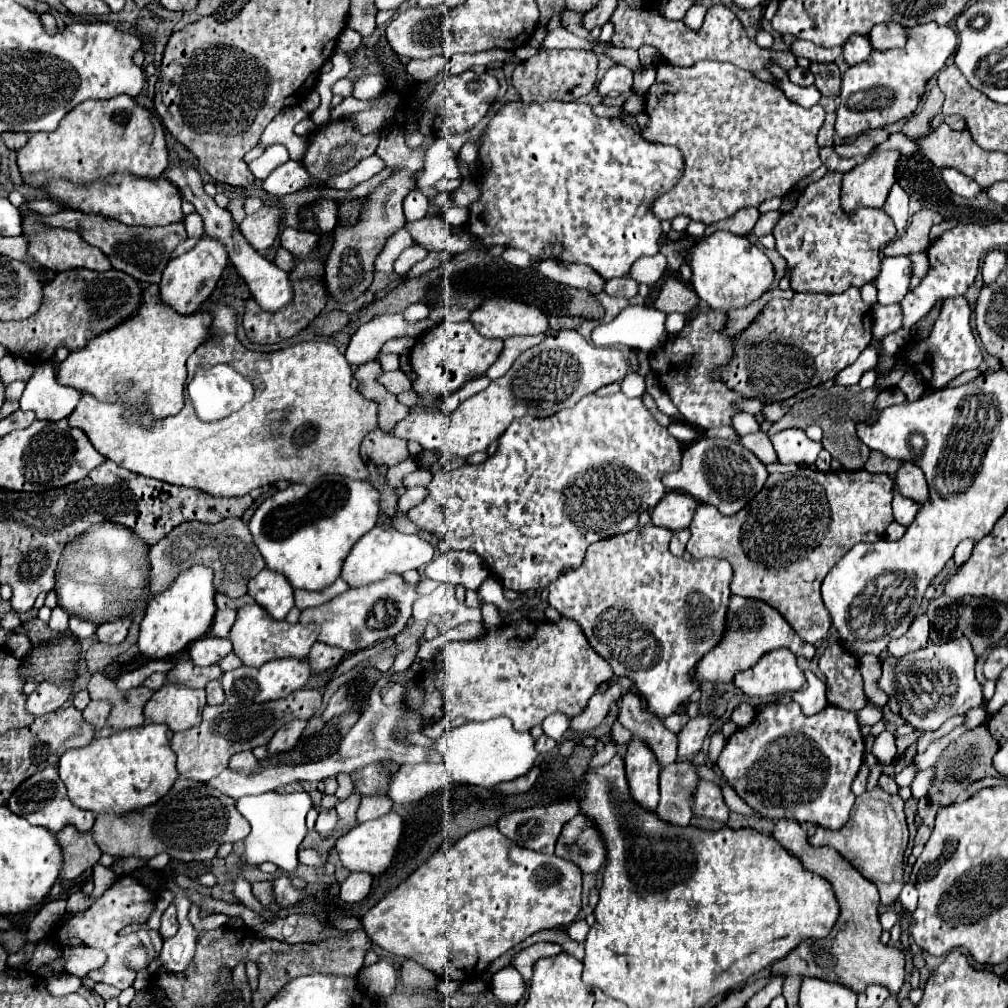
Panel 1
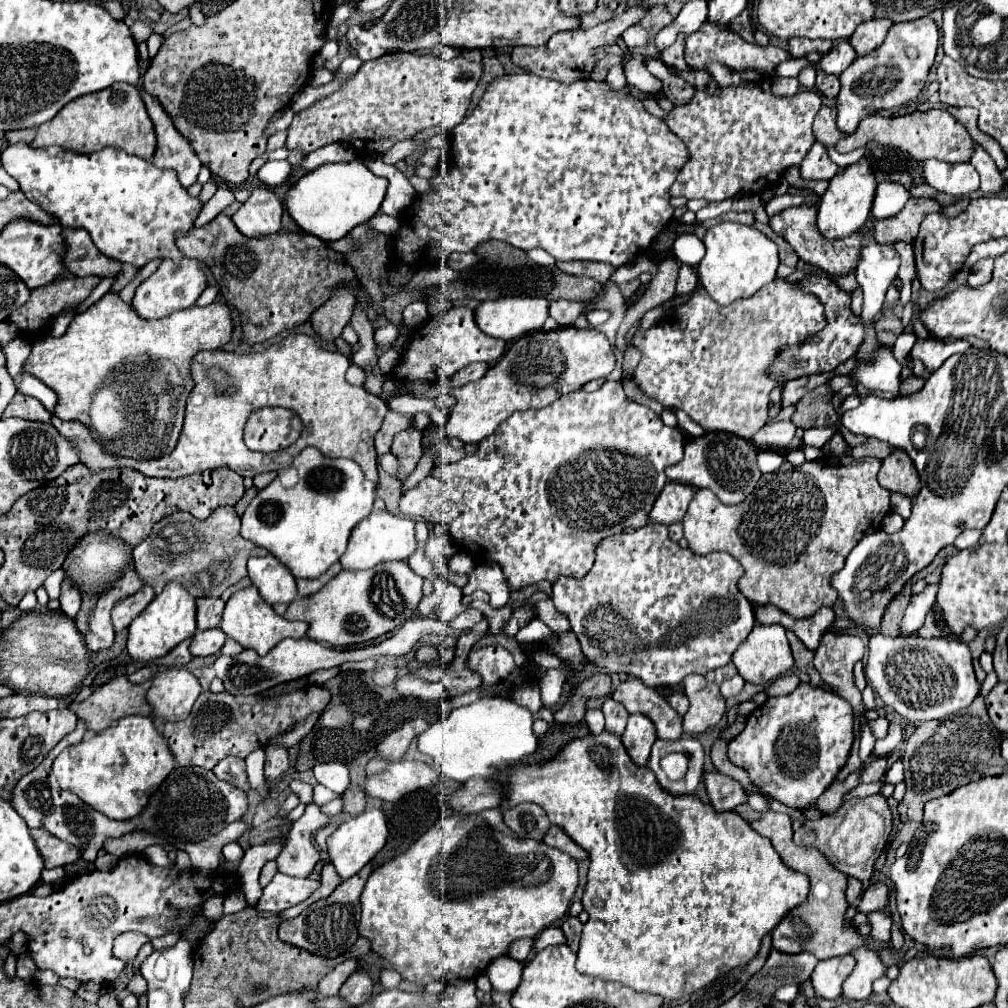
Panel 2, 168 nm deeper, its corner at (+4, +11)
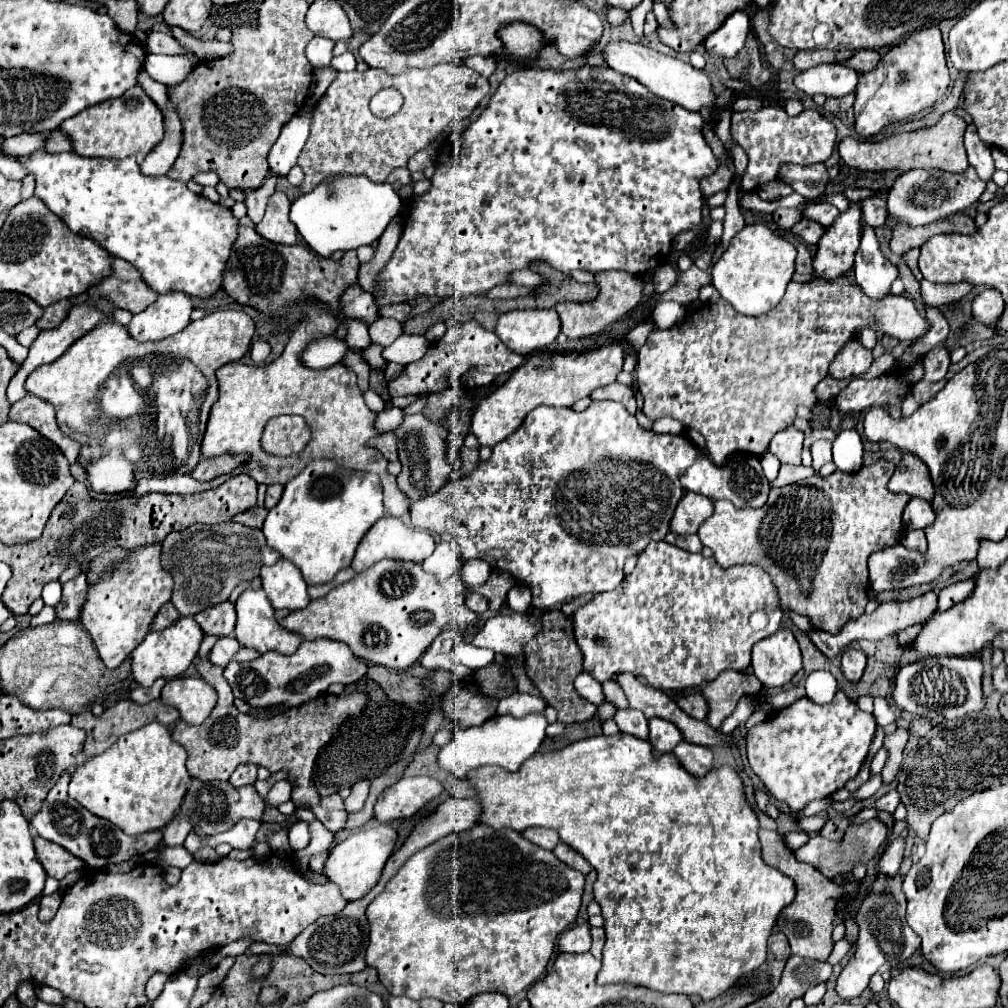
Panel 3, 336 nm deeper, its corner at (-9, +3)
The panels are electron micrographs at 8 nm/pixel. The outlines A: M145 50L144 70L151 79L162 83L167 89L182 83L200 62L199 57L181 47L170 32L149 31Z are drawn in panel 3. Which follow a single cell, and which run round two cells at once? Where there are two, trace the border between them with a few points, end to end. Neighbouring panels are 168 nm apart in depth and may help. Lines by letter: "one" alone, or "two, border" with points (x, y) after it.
A: two, border (188, 52), (182, 54), (147, 53)

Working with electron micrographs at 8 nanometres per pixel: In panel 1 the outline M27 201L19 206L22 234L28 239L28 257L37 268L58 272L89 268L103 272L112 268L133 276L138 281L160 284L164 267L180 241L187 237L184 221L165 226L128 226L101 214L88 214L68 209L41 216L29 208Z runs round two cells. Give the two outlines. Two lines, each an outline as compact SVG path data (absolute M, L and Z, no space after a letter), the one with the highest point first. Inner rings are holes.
M24 201L18 209L21 216L22 234L27 237L29 243L28 257L37 268L51 269L56 273L80 267L98 272L111 269L111 263L102 250L85 242L75 230L48 226L42 220L44 217L35 210L31 210L27 203Z
M68 209L45 216L48 226L75 230L79 236L96 246L107 256L111 267L133 276L138 281L160 284L164 267L170 262L170 257L180 241L187 237L184 221L174 222L165 226L128 226L101 214L88 214L82 210Z

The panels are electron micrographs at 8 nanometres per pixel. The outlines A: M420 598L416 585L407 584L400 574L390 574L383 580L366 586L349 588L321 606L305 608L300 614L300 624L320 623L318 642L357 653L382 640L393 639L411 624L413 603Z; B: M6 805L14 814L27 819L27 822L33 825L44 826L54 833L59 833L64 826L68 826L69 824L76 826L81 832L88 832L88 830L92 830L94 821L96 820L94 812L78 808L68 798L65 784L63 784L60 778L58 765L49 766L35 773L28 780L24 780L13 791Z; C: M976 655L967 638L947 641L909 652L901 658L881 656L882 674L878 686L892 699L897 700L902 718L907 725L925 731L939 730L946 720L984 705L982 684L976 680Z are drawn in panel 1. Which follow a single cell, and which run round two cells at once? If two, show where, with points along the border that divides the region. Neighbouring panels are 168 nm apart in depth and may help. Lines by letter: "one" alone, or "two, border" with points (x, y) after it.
A: one
B: one
C: one

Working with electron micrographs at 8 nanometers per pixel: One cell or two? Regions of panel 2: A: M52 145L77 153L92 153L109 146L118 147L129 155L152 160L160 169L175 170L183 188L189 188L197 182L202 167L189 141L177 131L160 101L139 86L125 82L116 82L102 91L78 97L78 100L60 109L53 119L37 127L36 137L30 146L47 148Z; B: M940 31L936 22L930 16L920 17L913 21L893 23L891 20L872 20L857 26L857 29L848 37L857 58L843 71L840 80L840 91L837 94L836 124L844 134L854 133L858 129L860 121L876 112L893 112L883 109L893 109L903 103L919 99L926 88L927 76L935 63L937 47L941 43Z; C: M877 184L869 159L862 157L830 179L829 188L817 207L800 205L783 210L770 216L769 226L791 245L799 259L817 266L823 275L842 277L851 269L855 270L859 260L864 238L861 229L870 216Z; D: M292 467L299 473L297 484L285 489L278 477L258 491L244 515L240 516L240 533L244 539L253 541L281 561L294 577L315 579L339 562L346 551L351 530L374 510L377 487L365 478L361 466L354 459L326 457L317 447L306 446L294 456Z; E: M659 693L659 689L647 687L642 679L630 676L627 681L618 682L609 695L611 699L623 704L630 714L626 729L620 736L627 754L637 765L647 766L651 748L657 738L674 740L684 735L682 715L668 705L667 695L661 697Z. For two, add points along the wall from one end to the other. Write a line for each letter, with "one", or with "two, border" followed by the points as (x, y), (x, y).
A: two, border (141, 89), (139, 93), (152, 123), (155, 136), (152, 159)
B: two, border (894, 23), (886, 32), (883, 40), (873, 50), (865, 55), (858, 56)
C: two, border (817, 207), (815, 224), (824, 238), (841, 239), (860, 231)
D: one
E: two, border (630, 714), (644, 714), (654, 725), (657, 737)

